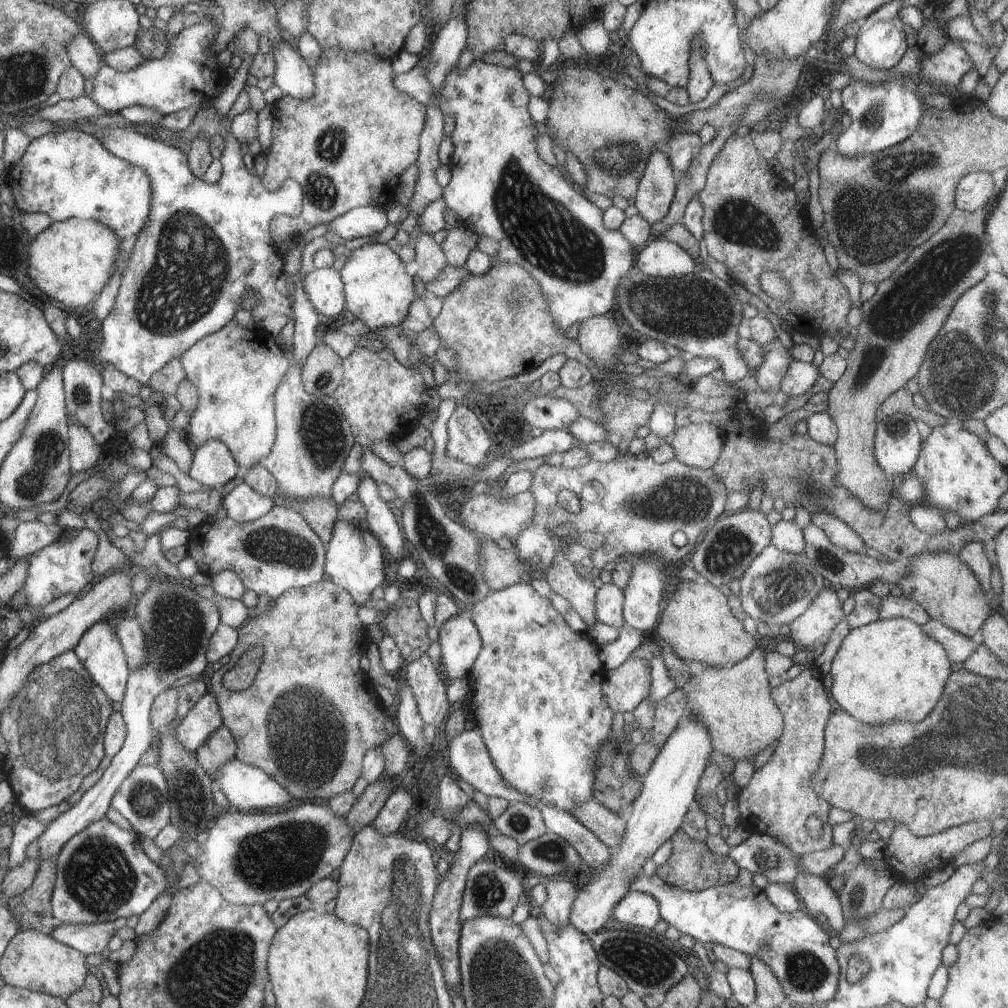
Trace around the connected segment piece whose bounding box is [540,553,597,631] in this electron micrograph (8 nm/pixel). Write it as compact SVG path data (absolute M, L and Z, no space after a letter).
M556 553L552 564L540 574L551 589L566 598L571 608L587 624L588 631L597 622L595 596L597 588L591 577L582 577L567 556Z

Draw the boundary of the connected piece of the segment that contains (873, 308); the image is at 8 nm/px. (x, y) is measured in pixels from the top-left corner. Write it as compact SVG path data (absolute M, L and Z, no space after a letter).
M987 205L976 212L956 209L954 214L958 215L950 215L946 224L930 240L916 248L890 278L879 282L872 298L862 303L863 320L857 327L856 343L847 358L845 372L834 383L834 388L829 389L826 412L838 429L838 438L833 444L838 459L835 479L869 509L884 513L889 508L889 500L895 496L893 479L886 476L875 457L875 430L878 423L875 412L893 392L905 388L906 383L917 376L932 340L944 326L956 300L987 275L985 263L989 255L985 254L984 250L989 242L985 236L985 214L986 209L992 207Z

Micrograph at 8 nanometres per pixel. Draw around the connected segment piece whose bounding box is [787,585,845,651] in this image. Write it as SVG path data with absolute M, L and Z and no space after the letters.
M826 585L812 604L788 624L791 630L787 638L790 638L799 650L823 649L832 630L845 618L842 605L834 588Z

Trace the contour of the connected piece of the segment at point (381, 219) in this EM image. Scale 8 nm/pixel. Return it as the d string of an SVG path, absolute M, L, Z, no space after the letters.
M356 207L331 220L327 230L344 240L380 234L389 220L381 207Z

